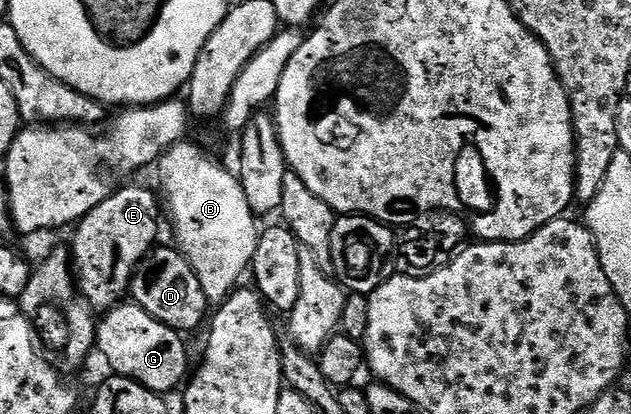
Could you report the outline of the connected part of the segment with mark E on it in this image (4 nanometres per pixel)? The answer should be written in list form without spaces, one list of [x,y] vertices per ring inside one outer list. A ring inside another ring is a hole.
[[[131,185],[120,186],[118,191],[114,191],[111,196],[105,201],[101,201],[101,205],[97,205],[88,213],[85,218],[80,219],[77,226],[74,228],[75,240],[69,243],[69,250],[71,252],[71,262],[73,264],[73,274],[75,276],[75,286],[79,288],[79,292],[87,299],[87,304],[96,312],[106,313],[112,307],[118,307],[120,303],[124,302],[125,296],[131,289],[131,274],[135,272],[135,266],[148,255],[156,246],[157,240],[155,238],[159,235],[159,207],[161,211],[161,203],[155,200],[155,195],[147,187],[127,187]]]

